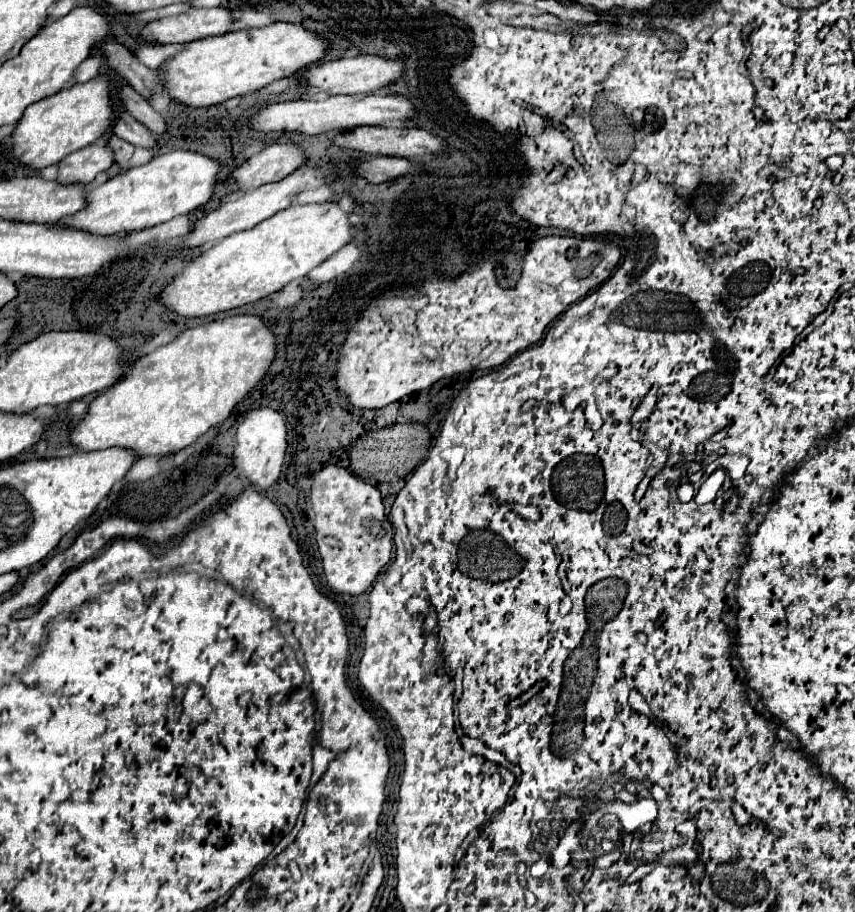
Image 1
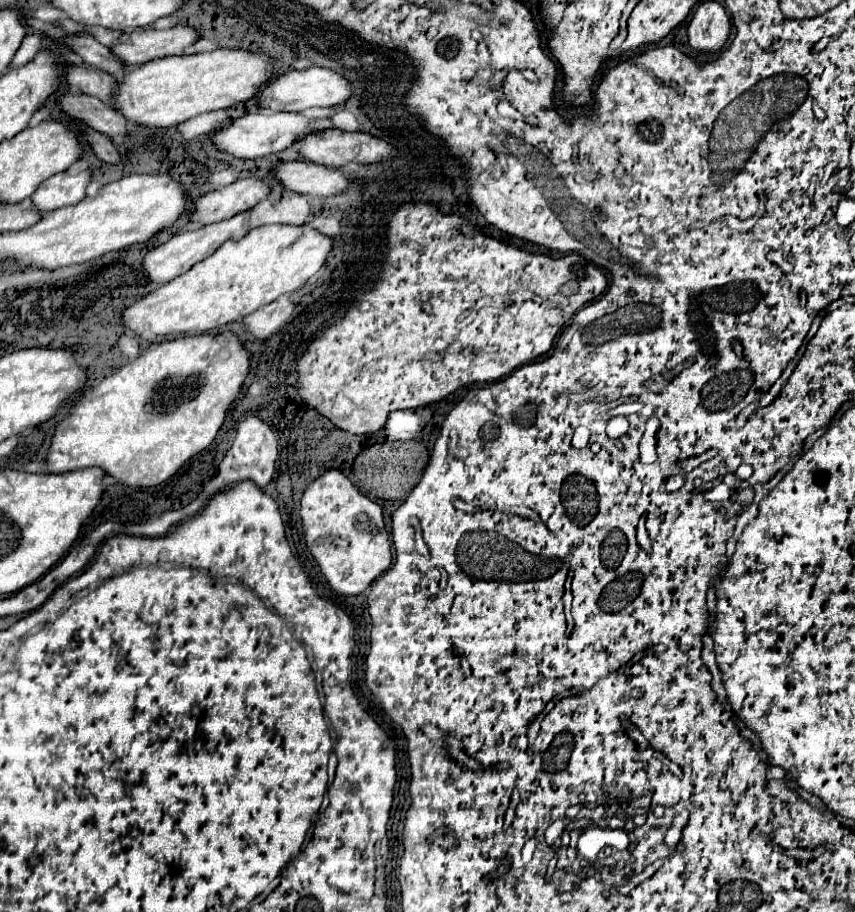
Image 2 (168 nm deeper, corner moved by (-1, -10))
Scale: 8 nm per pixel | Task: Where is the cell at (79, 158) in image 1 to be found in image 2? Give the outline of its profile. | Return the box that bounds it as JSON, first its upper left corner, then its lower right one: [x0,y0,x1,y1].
[32,169,92,211]

